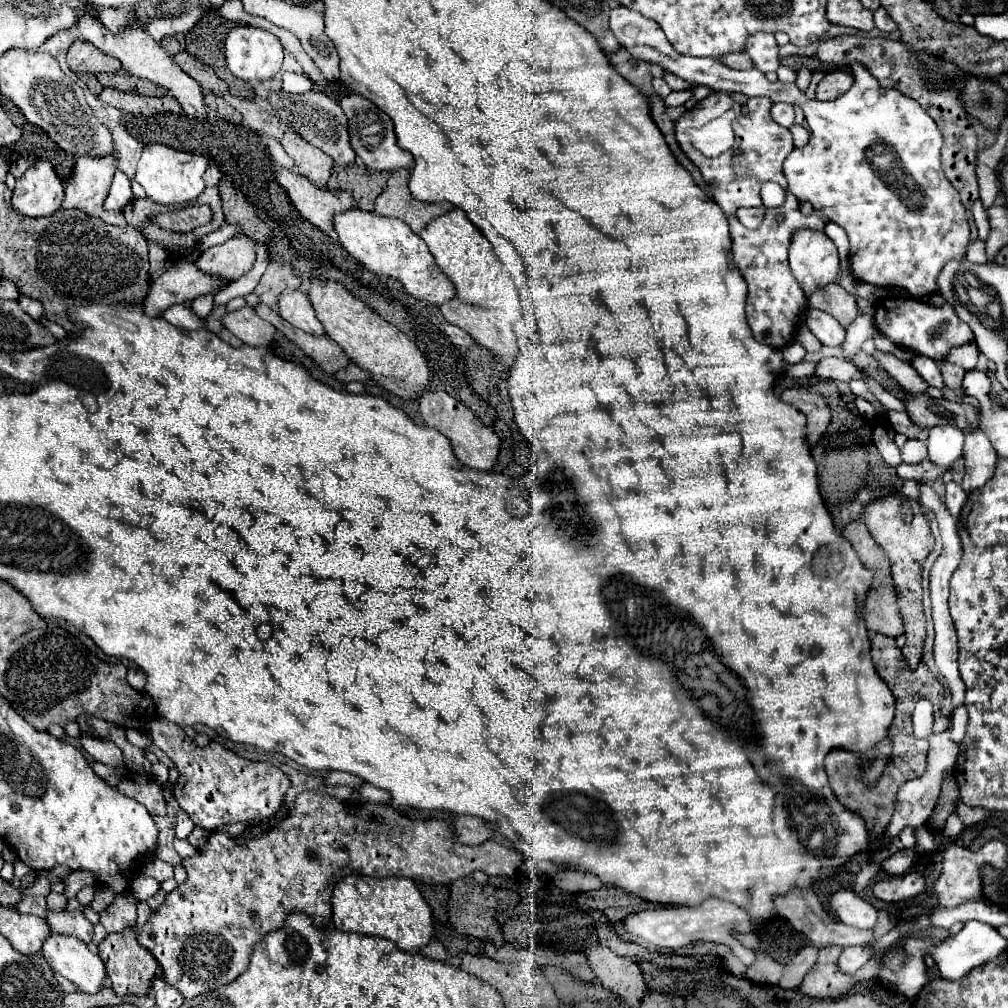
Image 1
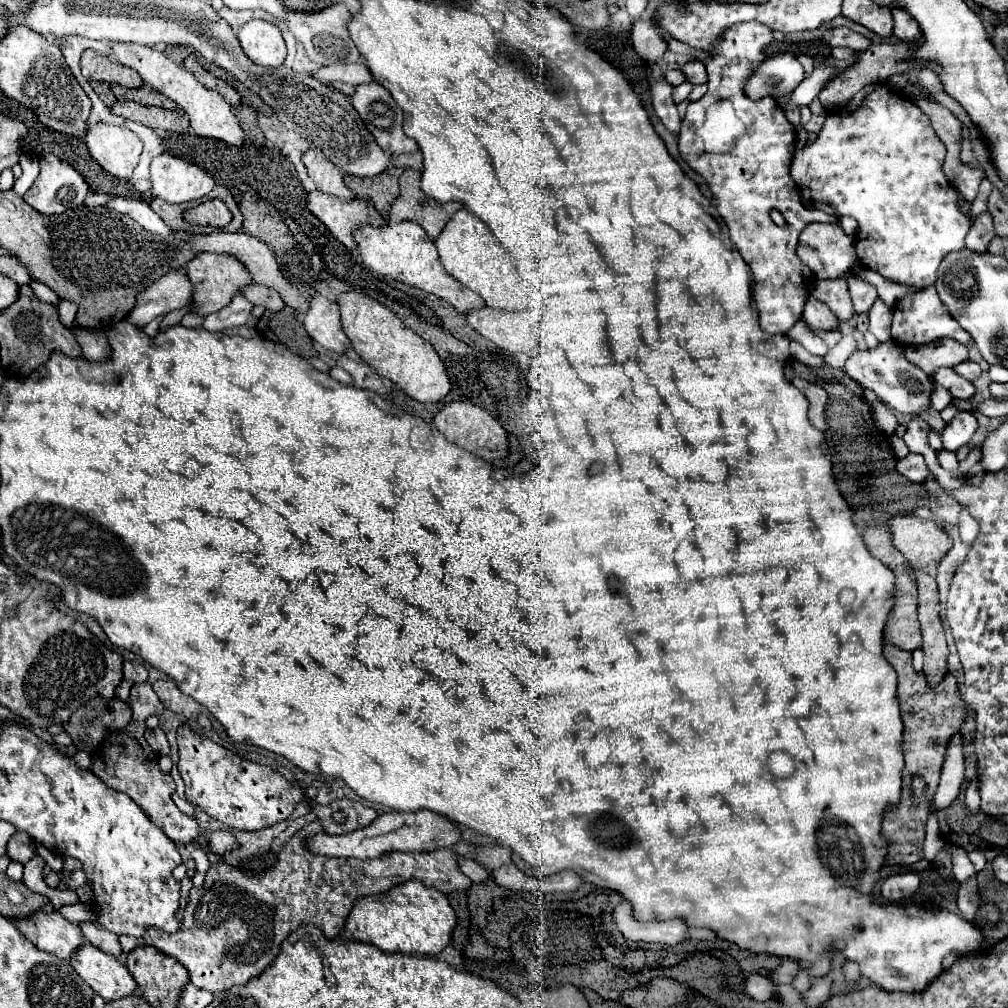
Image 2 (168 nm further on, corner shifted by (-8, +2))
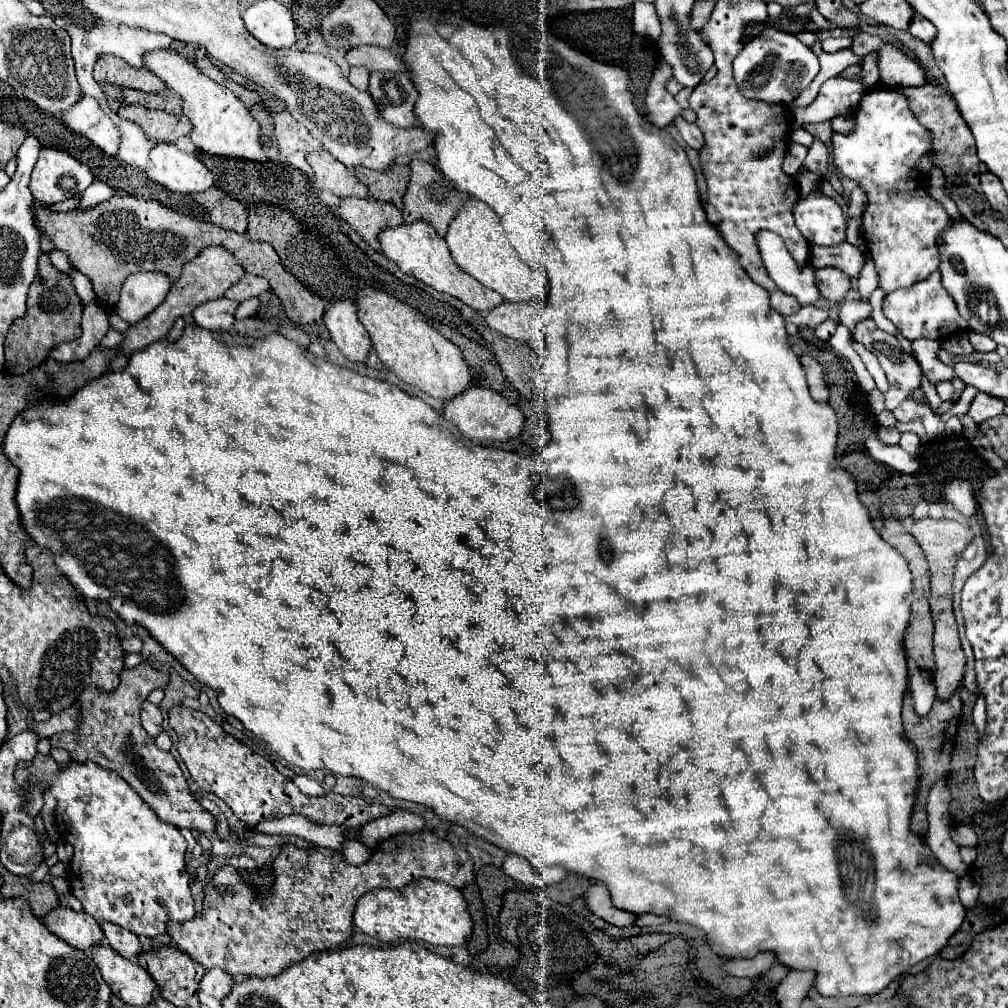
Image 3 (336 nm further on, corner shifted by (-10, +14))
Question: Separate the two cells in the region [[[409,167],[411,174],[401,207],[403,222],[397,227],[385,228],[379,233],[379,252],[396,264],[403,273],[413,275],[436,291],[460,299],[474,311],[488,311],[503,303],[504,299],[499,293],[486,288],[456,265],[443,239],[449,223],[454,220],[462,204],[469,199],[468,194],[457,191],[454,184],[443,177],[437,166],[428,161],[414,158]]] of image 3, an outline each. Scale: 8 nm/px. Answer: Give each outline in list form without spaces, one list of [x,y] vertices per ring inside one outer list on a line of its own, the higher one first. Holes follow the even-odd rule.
[[[414,158],[409,163],[409,167],[411,174],[401,207],[403,222],[427,221],[429,225],[436,229],[438,236],[443,238],[446,236],[449,223],[454,220],[456,213],[462,208],[462,204],[469,199],[469,196],[462,191],[457,191],[454,184],[443,177],[437,166],[428,161]]]
[[[427,221],[402,222],[397,227],[385,228],[379,233],[377,241],[380,247],[379,252],[396,264],[403,273],[413,275],[414,278],[423,281],[424,284],[433,287],[436,291],[460,299],[474,311],[488,311],[504,301],[499,293],[486,288],[480,281],[456,265],[456,262],[452,260],[446,241],[438,236],[436,229]]]

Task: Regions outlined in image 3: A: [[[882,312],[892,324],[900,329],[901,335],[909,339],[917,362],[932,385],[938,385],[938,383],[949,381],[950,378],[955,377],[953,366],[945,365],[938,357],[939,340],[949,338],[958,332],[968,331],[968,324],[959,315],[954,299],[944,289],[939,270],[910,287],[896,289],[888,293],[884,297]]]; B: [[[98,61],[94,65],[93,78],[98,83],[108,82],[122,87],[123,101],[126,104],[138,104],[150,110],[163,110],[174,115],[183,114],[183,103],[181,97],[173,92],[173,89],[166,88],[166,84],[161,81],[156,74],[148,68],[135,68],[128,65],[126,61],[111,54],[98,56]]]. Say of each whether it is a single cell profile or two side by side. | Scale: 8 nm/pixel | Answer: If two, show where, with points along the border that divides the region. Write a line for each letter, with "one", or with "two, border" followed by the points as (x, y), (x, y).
A: two, border (938, 340), (921, 337), (910, 341)
B: two, border (122, 88), (133, 87), (140, 91), (148, 92), (159, 92), (165, 88)

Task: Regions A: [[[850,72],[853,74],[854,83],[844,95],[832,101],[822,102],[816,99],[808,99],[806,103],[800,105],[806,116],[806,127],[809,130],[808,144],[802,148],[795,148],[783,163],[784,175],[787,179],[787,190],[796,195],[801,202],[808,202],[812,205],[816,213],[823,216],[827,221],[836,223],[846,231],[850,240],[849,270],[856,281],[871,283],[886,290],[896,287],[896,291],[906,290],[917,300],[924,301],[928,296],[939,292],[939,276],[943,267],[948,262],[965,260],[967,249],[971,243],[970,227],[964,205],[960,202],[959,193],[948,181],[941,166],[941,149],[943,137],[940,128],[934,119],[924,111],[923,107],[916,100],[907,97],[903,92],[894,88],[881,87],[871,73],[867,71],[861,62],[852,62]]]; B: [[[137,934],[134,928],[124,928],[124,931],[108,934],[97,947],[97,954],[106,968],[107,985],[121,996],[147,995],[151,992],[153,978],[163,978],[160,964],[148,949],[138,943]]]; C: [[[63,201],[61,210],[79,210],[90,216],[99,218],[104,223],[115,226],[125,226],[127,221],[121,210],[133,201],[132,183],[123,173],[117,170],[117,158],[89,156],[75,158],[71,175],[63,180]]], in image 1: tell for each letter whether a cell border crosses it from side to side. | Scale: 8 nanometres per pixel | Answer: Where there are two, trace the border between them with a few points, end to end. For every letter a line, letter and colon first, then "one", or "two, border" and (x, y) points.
A: one
B: one
C: two, border (117, 170), (112, 177), (105, 205), (112, 211), (120, 212)

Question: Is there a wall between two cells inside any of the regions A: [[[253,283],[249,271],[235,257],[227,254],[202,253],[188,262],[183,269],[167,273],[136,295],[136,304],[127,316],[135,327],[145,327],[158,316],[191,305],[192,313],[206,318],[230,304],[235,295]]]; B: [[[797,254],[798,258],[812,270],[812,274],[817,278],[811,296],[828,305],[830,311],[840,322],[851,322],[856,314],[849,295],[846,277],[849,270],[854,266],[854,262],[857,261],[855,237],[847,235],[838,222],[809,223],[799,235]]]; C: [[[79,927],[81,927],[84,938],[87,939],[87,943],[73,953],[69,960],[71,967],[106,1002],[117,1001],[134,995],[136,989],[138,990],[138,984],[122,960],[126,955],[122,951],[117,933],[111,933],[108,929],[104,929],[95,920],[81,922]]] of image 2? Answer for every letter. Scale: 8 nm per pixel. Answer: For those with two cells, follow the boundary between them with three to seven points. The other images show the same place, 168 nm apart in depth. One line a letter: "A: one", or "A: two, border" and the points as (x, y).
A: two, border (183, 267), (184, 274), (191, 285), (190, 304)
B: two, border (845, 277), (839, 276), (817, 280)
C: two, border (87, 943), (90, 942), (121, 960)

